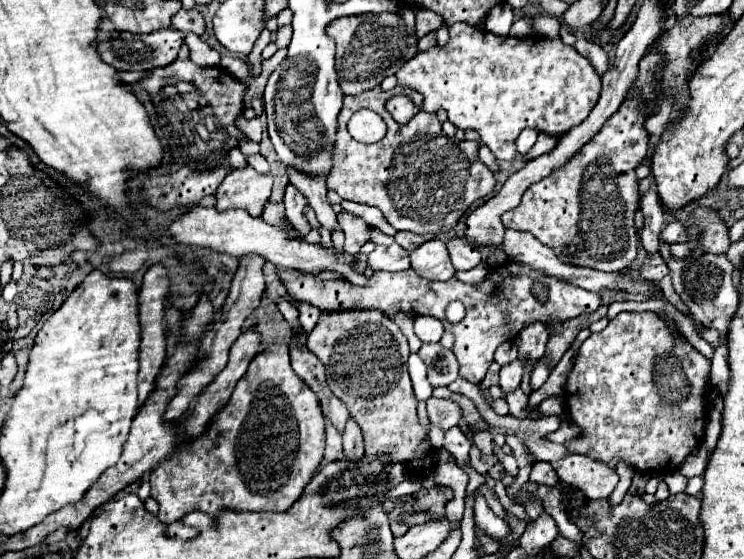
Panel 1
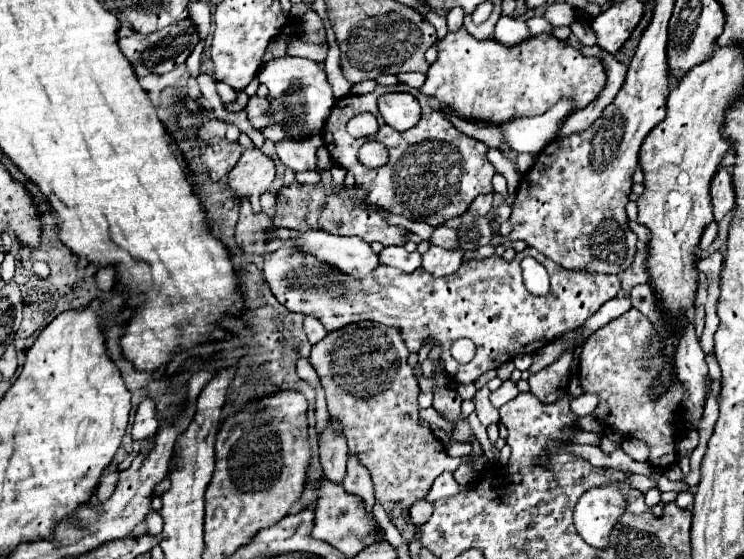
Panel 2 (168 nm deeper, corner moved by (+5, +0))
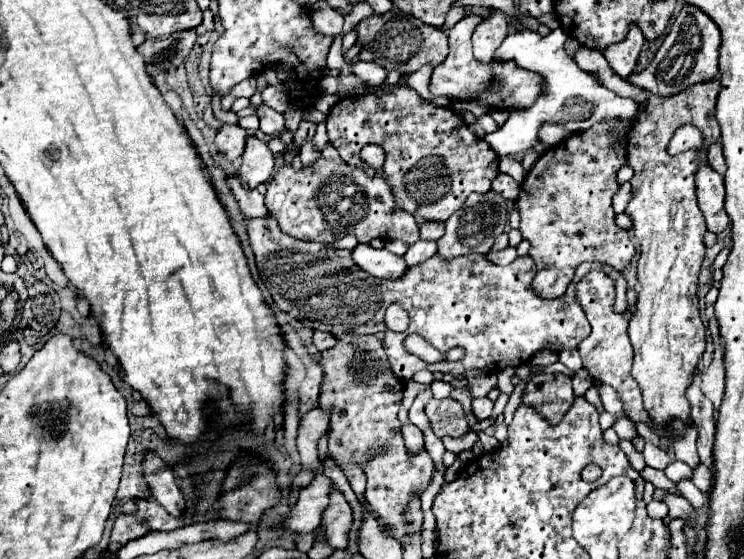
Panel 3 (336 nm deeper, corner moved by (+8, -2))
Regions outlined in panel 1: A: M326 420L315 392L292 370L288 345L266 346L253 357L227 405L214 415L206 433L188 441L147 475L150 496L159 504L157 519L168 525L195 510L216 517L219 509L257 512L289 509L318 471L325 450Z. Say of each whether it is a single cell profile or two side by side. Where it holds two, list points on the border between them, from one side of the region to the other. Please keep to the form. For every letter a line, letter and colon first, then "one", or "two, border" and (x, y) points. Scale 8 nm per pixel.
A: one

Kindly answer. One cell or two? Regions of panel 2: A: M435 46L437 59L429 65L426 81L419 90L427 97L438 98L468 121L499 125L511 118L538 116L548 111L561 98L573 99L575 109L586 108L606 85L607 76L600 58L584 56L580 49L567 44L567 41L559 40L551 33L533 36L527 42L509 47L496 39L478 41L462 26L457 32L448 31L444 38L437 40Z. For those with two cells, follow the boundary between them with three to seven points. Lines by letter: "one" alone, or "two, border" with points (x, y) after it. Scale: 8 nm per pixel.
A: one

